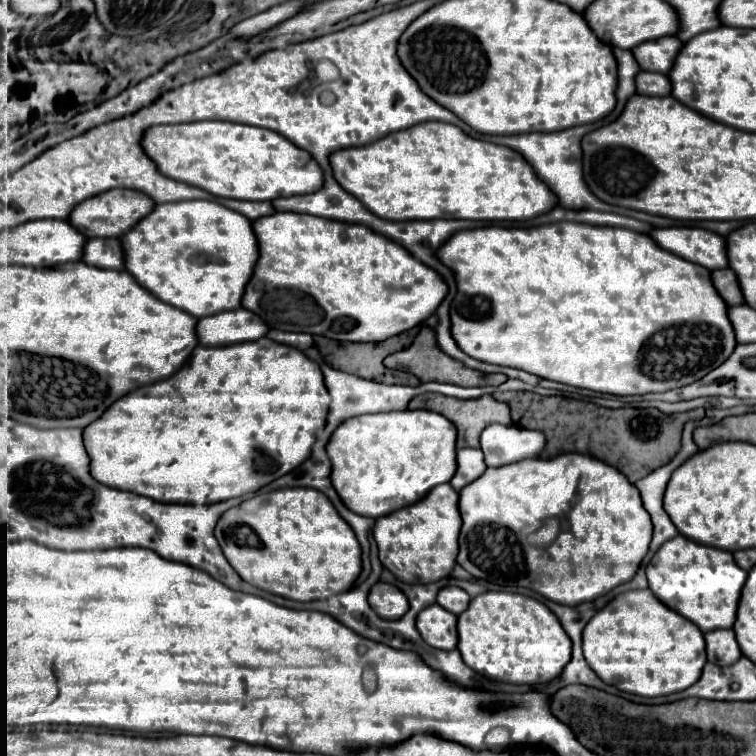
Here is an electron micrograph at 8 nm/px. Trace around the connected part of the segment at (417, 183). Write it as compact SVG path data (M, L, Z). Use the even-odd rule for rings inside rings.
M427 121L409 129L389 133L387 137L367 145L343 149L331 155L333 175L339 185L355 195L371 213L389 221L409 219L475 219L475 221L529 221L549 213L559 205L559 199L537 177L525 157L505 145L479 141L463 133L457 125Z

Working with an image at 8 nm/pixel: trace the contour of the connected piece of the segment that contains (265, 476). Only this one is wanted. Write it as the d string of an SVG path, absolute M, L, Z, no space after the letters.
M263 337L259 341L237 343L237 345L227 345L227 347L199 345L195 349L195 353L189 357L189 361L175 375L171 375L169 379L151 383L151 385L143 385L143 387L127 393L119 401L115 401L115 405L111 405L111 409L107 409L107 413L103 413L99 417L99 421L93 421L91 425L87 425L87 429L83 429L83 441L85 441L85 449L91 457L91 473L93 473L93 459L95 459L95 473L93 475L99 483L115 487L115 489L139 493L139 495L151 497L155 501L161 501L161 503L205 505L205 503L219 503L225 499L255 493L257 489L271 483L273 479L297 469L303 461L309 459L311 447L313 447L317 435L325 429L327 413L329 413L329 393L323 383L323 373L321 373L319 365L295 347L277 343L269 337Z

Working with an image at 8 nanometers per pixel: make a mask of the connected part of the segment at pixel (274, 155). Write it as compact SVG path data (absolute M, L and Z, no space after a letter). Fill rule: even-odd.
M227 121L161 125L149 127L141 145L165 177L195 185L217 197L273 201L277 197L313 193L323 187L321 167L305 149L261 127Z

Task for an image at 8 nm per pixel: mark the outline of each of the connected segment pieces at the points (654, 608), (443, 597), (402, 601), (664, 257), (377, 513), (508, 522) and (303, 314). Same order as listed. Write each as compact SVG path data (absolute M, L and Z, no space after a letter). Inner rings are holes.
M649 589L627 591L609 601L583 629L583 655L605 683L641 697L671 695L691 687L707 663L699 627L665 607Z
M455 585L443 587L443 589L439 591L439 595L437 595L437 603L439 603L443 609L451 611L453 615L461 615L461 613L467 609L469 601L471 601L469 593L467 593L465 589L461 589L461 587L455 587Z
M377 581L369 591L369 605L383 619L399 619L407 613L409 603L401 589L391 583Z
M551 223L529 229L505 229L505 227L481 227L455 233L437 253L437 257L453 269L457 279L457 295L451 303L451 333L457 345L473 359L523 369L527 373L551 379L557 383L583 387L611 395L645 395L661 393L691 385L691 381L703 379L711 369L717 369L735 351L735 331L727 317L727 303L711 285L711 271L685 261L665 249L661 249L649 235L635 233L619 227L593 227L583 223ZM649 345L659 345L659 361L653 361Z
M389 411L343 421L331 435L327 453L333 463L331 481L343 503L363 517L383 517L411 505L435 485L451 481L457 469L457 429L435 411Z
M565 453L565 455L559 455L555 459L525 459L525 461L519 461L519 463L487 469L483 473L483 477L479 477L479 481L473 481L471 485L467 485L467 489L463 489L459 493L459 513L461 513L461 519L463 519L463 527L461 527L461 535L459 535L459 557L457 557L457 563L463 569L467 569L473 577L489 579L489 581L499 583L499 585L515 585L515 587L533 589L535 593L543 595L545 599L551 599L551 601L561 603L561 605L579 605L583 601L593 601L593 599L609 593L613 587L629 581L637 573L643 557L647 555L649 543L651 543L651 537L653 537L653 525L651 525L649 513L645 511L645 507L641 503L637 487L633 483L629 483L627 477L623 473L619 473L615 467L611 467L611 465L607 465L603 461L597 461L593 457L579 455L579 453ZM545 517L561 519L561 531L559 531L557 539L547 549L537 549L541 553L533 553L533 549L525 541L525 537L533 529L537 529L537 525L541 525L541 519L545 519Z
M273 213L253 221L253 227L261 257L247 283L243 307L259 315L269 327L323 335L335 341L379 343L421 325L447 297L447 283L435 269L427 269L399 243L371 231L367 225L341 223L305 213Z

